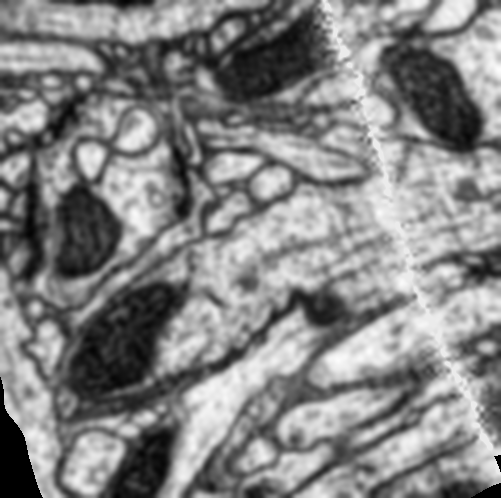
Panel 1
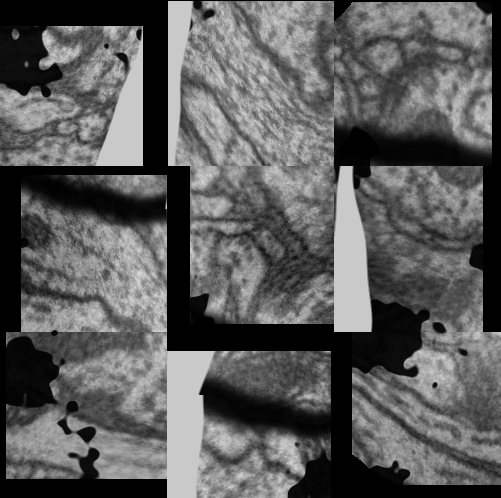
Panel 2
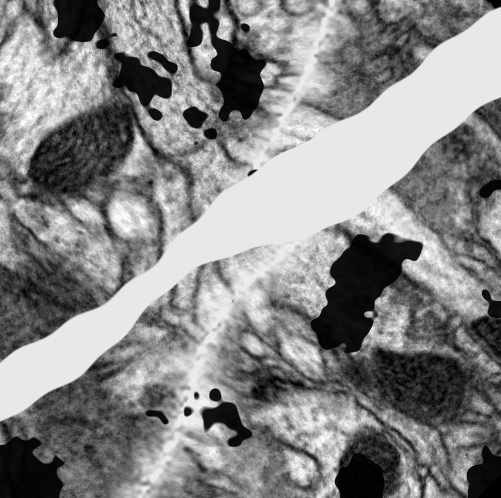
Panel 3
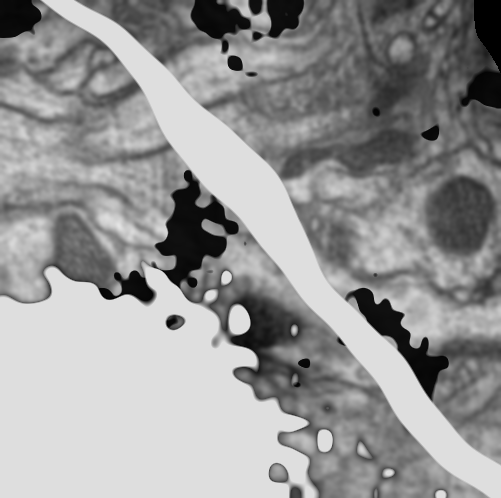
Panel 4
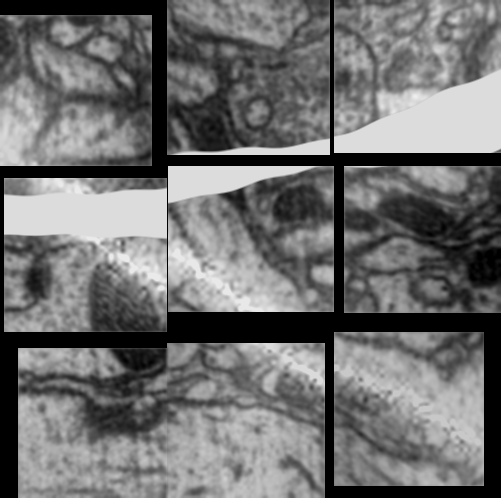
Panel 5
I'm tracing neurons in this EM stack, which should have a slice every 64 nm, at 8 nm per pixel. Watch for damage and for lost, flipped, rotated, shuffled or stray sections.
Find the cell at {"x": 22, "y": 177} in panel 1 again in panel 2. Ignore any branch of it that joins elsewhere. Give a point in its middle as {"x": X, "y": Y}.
{"x": 382, "y": 56}

